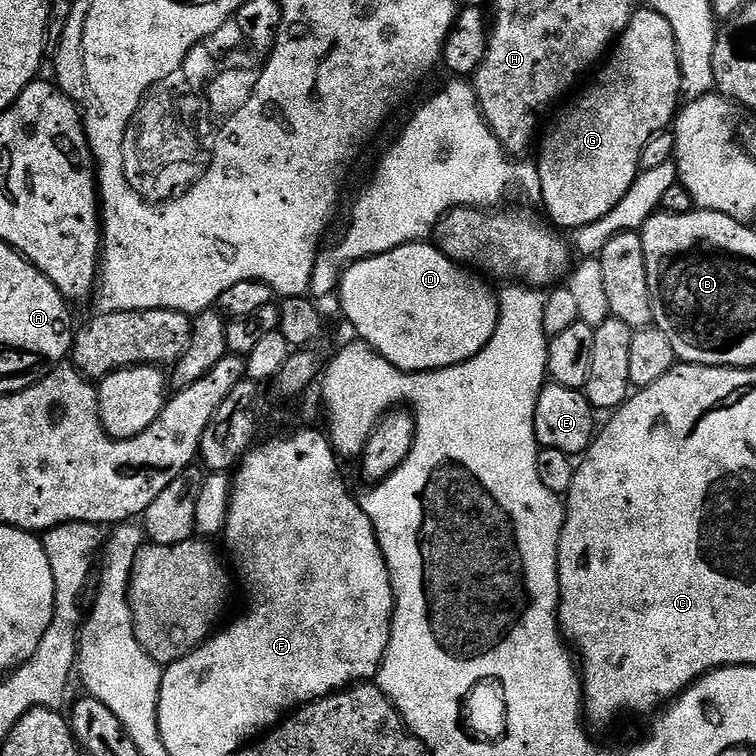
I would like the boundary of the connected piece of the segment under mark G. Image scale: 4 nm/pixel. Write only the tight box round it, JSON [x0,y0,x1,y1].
[538,10,684,230]

